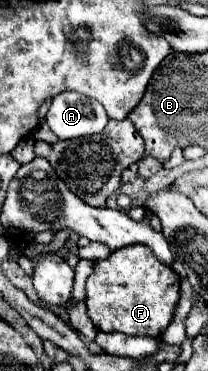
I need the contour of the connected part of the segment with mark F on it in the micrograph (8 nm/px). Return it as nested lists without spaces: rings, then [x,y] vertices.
[[[134,244],[132,248],[116,250],[106,260],[96,262],[94,272],[86,280],[88,316],[94,322],[94,326],[102,332],[122,332],[128,336],[158,338],[166,330],[166,326],[172,322],[178,298],[180,298],[178,274],[172,268],[168,268],[166,264],[160,264],[160,260],[156,260],[156,256],[152,256],[152,250],[140,248],[140,244]]]

